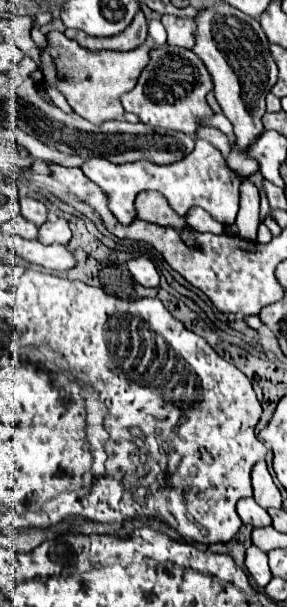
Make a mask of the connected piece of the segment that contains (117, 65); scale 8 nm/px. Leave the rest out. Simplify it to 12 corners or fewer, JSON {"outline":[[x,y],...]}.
{"outline":[[60,32],[42,48],[46,84],[94,124],[122,118],[156,48],[86,52]]}

